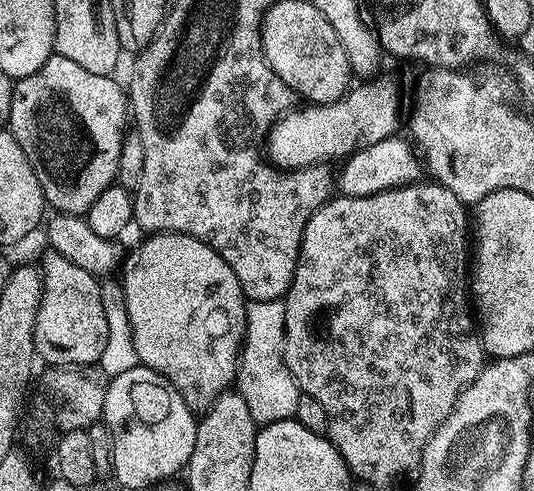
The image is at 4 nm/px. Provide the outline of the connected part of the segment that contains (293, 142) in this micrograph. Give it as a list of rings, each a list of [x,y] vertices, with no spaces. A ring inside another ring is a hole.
[[[381,81],[350,88],[344,97],[326,105],[305,103],[300,107],[282,113],[267,136],[268,164],[281,171],[312,169],[329,163],[325,161],[348,159],[352,153],[394,136],[397,120],[403,117],[396,89]]]

